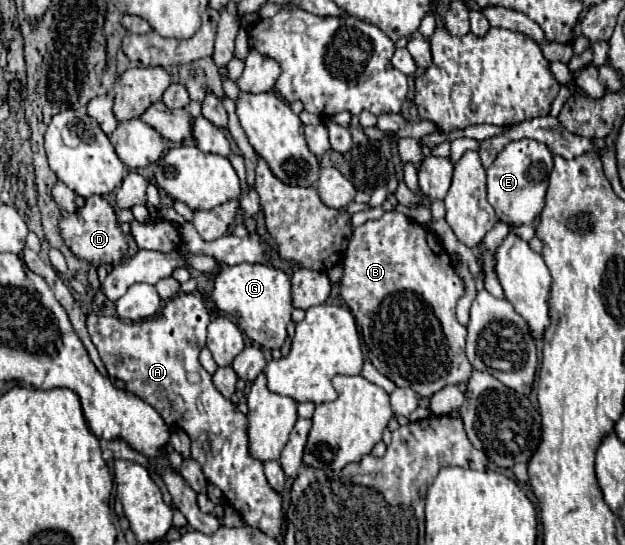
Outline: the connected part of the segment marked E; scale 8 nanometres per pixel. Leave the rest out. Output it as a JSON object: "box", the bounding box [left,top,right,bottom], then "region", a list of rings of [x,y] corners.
{"box":[488,138,552,226],"region":[[[522,138],[506,144],[506,148],[496,156],[488,172],[488,202],[492,204],[500,222],[508,226],[532,224],[538,220],[544,198],[548,190],[548,174],[552,172],[552,152],[546,144]]]}

